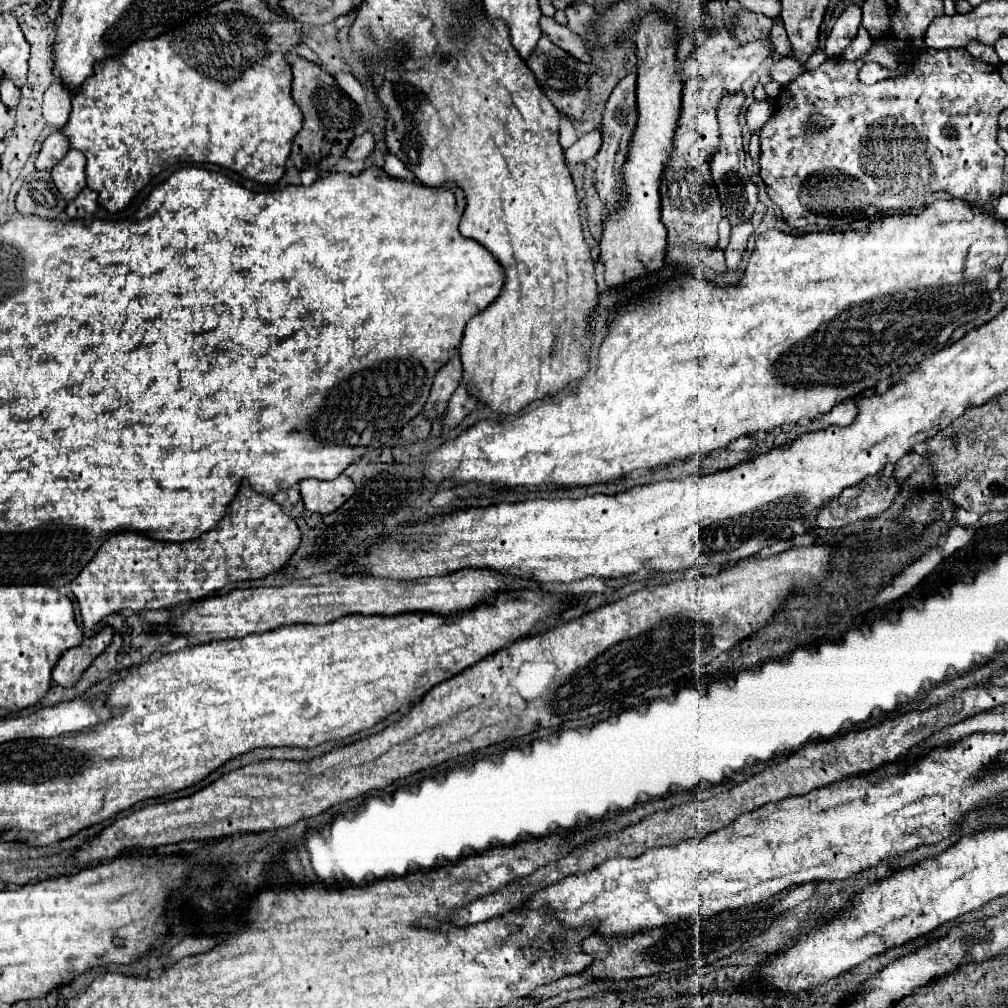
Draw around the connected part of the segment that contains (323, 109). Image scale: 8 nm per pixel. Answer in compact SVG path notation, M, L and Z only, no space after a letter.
M289 53L287 61L293 69L293 87L291 95L293 101L299 105L303 113L303 129L295 137L295 145L291 149L291 159L299 171L317 167L323 175L333 167L339 159L345 157L347 147L351 145L355 137L355 127L359 125L361 117L351 97L339 87L339 83L323 71L319 65L299 57L297 53Z

